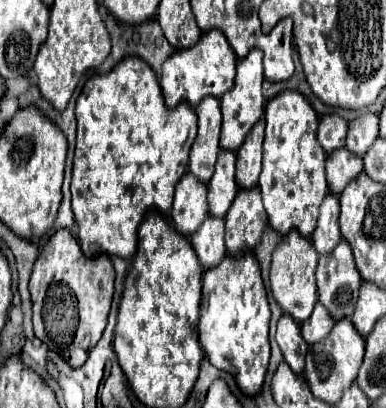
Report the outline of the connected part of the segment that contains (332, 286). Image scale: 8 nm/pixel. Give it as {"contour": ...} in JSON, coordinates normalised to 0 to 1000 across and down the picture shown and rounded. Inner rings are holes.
{"contour":[[[881,591],[855,625],[829,630],[819,654],[819,684],[824,733],[850,757],[850,767],[870,787],[912,777],[938,679],[917,650],[912,610],[896,591]]]}

